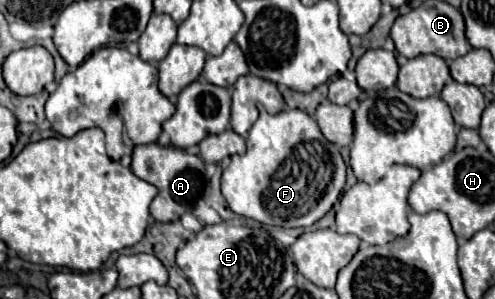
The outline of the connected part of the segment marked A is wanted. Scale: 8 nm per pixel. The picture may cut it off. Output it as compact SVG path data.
M158 143L140 145L132 153L132 171L142 181L148 181L156 185L158 195L150 203L150 215L156 221L168 223L180 219L184 213L188 213L194 203L202 197L206 187L206 175L204 175L204 161L198 155L190 155L176 147L162 147Z

